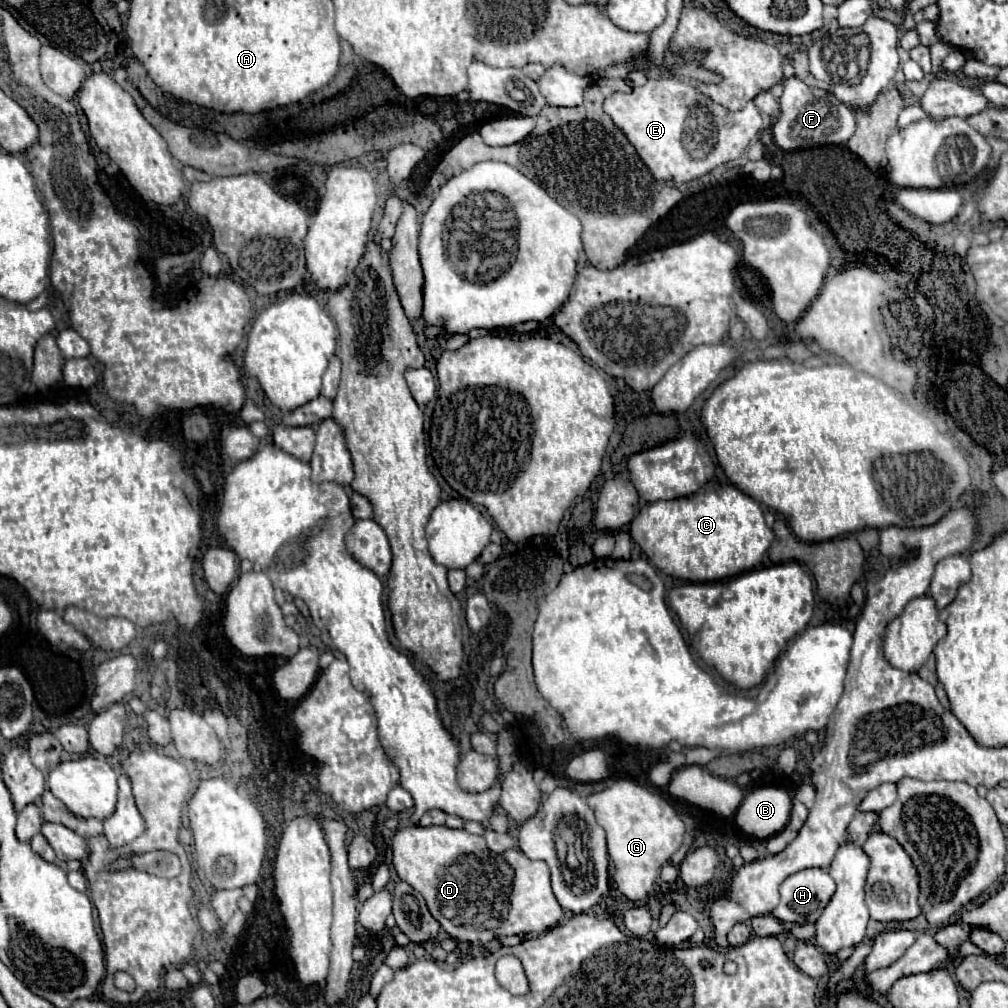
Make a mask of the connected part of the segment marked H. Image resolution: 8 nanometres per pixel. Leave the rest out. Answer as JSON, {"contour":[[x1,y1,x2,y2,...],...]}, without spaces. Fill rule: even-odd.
{"contour":[[821,868,791,874,779,888,781,902,773,916,791,924,815,924,835,892,833,878]]}

